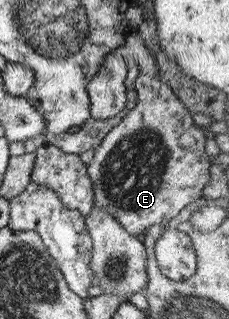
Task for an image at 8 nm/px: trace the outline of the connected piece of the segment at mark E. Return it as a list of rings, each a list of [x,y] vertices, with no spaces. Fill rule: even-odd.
[[[135,29],[128,30],[124,46],[131,51],[131,57],[139,68],[134,81],[136,102],[127,115],[103,136],[91,161],[86,164],[86,171],[93,186],[92,207],[99,207],[99,211],[113,216],[127,234],[137,236],[151,225],[165,226],[181,208],[199,197],[200,189],[208,181],[208,165],[203,132],[192,125],[191,115],[177,101],[178,97],[169,85],[161,81],[158,65]]]

